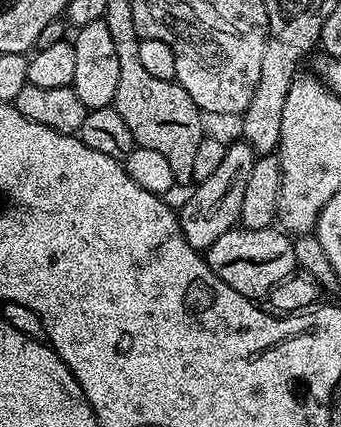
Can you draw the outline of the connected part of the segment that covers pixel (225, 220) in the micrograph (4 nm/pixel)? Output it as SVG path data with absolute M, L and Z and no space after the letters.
M242 139L236 141L236 145L233 143L227 145L227 154L225 159L221 159L221 167L217 167L217 171L213 171L209 179L194 186L190 190L191 198L184 203L183 209L178 210L181 231L185 239L189 239L189 247L206 251L213 243L217 243L217 239L221 239L221 235L225 235L225 231L236 228L241 215L241 199L245 195L245 183L253 171L253 163L257 156L247 146L246 141Z

